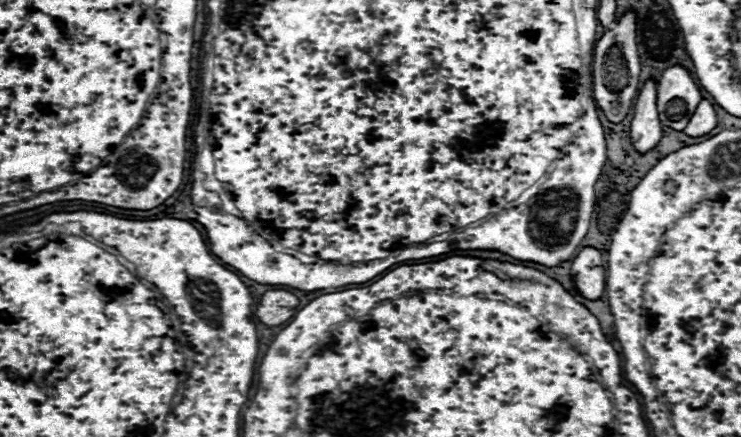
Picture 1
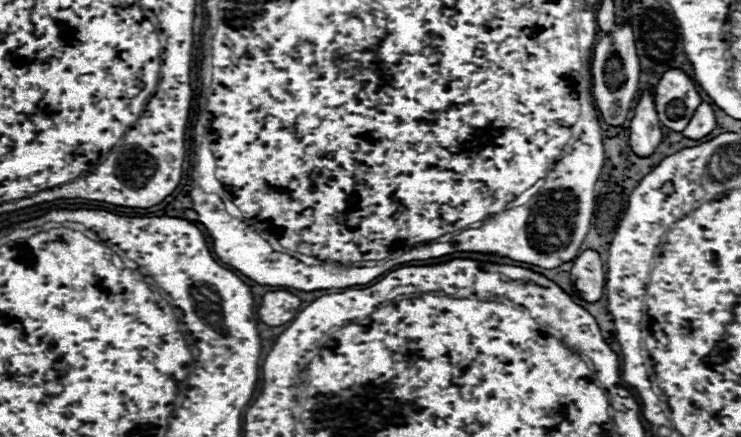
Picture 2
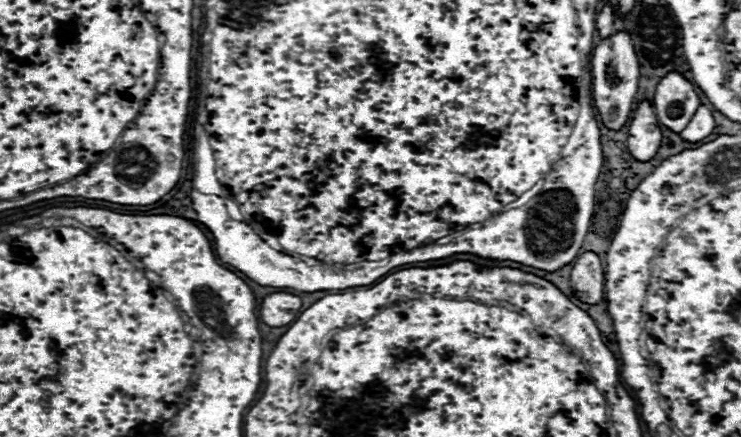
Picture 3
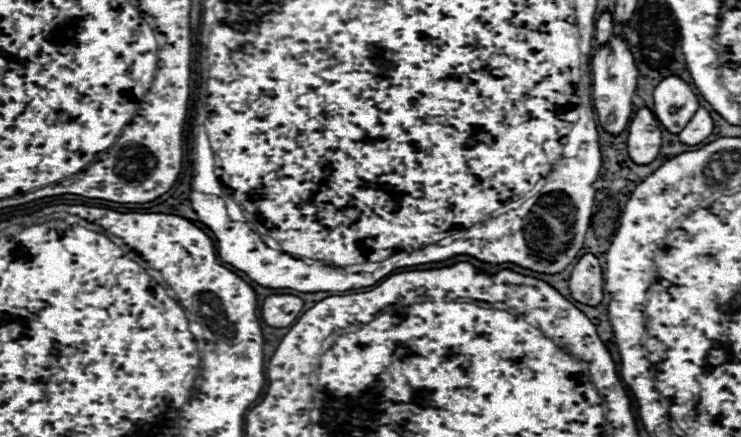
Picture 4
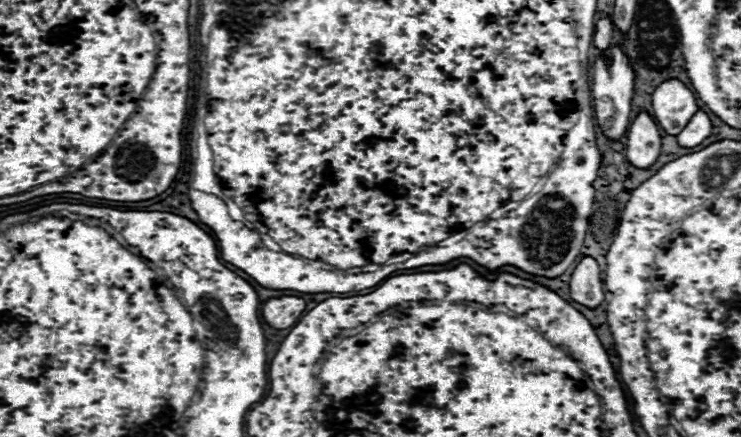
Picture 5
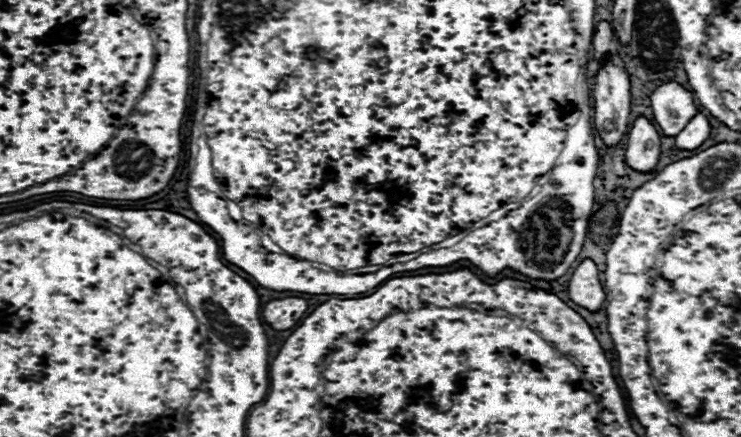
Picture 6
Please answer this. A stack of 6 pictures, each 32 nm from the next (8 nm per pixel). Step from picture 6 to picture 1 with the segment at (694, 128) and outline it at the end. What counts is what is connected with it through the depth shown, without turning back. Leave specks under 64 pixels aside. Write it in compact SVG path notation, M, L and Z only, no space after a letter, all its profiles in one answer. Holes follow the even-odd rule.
M702 100L702 102L698 104L694 116L690 118L688 126L684 128L684 134L692 136L692 138L698 138L698 136L708 134L714 126L716 126L716 112L714 112L714 106L712 106L708 100Z

